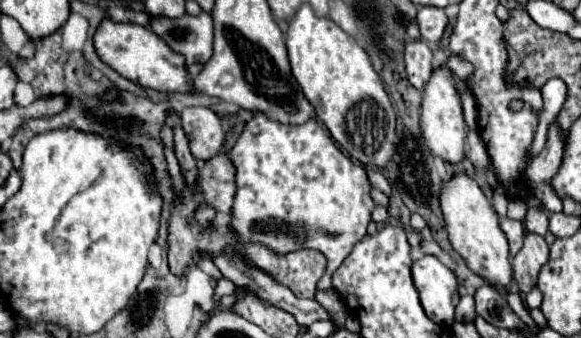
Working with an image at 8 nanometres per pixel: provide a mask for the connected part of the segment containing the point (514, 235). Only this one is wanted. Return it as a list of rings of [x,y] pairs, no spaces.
[[[500,219],[500,229],[504,231],[504,235],[506,235],[508,243],[510,243],[510,261],[512,261],[514,255],[520,251],[522,239],[524,239],[524,235],[520,235],[520,221],[512,221],[512,219],[502,221]]]

